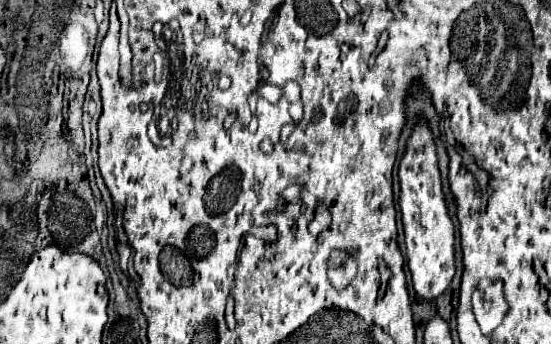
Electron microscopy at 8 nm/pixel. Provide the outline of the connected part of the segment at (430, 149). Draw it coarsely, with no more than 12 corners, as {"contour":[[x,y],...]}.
{"contour":[[418,123],[400,163],[408,267],[422,299],[454,277],[436,145]]}

